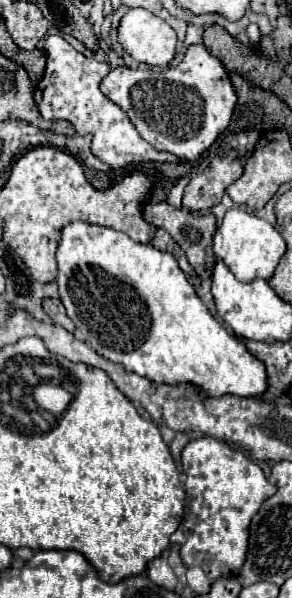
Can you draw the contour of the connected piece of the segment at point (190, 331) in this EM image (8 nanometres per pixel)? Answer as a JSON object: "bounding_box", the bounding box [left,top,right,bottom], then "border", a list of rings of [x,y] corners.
{"bounding_box":[57,222,269,400],"border":[[[69,222],[61,230],[57,264],[59,298],[67,316],[75,322],[79,334],[87,338],[87,344],[103,358],[159,384],[193,384],[207,398],[235,394],[241,398],[267,400],[269,384],[265,364],[209,314],[171,254],[151,244],[135,242],[127,234],[107,226]]]}

